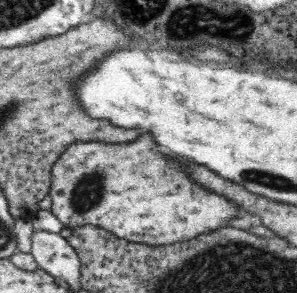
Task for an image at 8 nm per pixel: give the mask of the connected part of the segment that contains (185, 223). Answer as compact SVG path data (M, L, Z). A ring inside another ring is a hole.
M145 132L131 144L91 141L69 146L53 166L49 196L52 202L50 211L65 227L74 229L83 225L95 225L111 231L119 238L151 246L167 246L193 240L201 234L229 227L229 222L241 214L239 203L227 199L225 195L215 194L215 191L211 192L195 182L185 170L185 164L165 154L155 136Z

